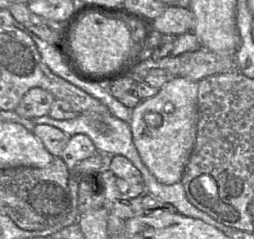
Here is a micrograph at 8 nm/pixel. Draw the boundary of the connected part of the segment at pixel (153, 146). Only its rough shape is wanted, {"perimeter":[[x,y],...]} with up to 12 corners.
{"perimeter":[[172,77],[128,124],[144,165],[180,182],[197,134],[198,82]]}

